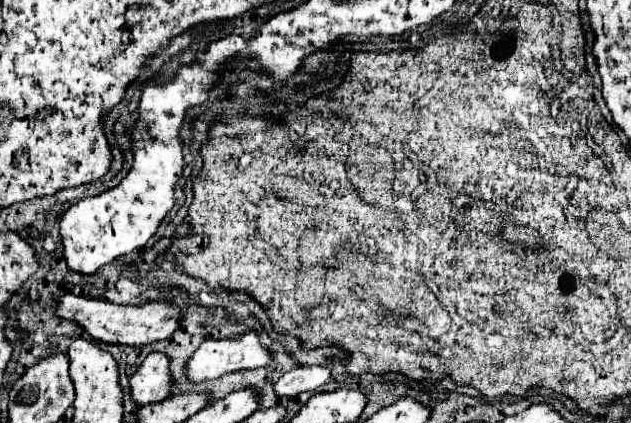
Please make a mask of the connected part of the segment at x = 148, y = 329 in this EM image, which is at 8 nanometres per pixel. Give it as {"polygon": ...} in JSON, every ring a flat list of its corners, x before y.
{"polygon":[[72,293,54,297,54,307,58,317,82,327,90,335,90,339,112,345,128,345,128,347,150,345,154,341,162,341,170,337,178,325,178,315,180,315,180,309,168,301,146,301,144,305,114,305,108,301,76,297]]}

